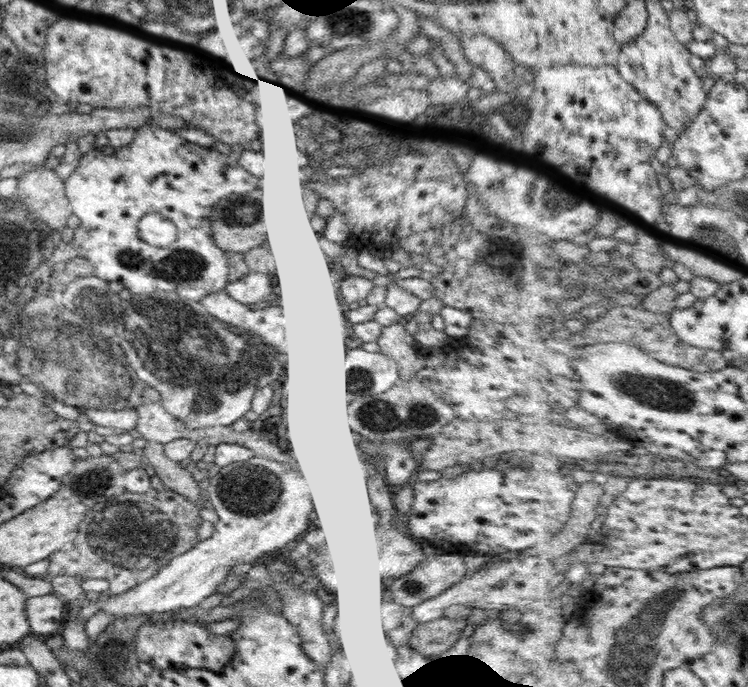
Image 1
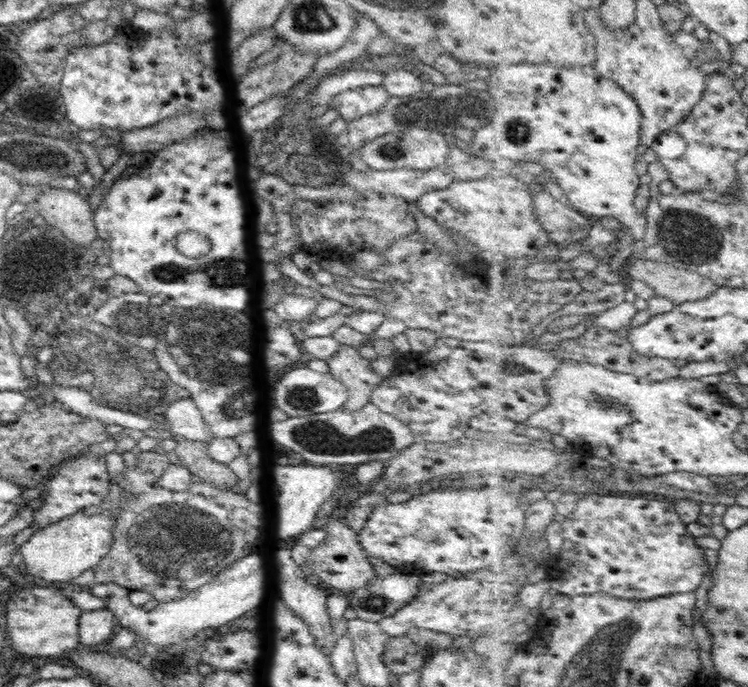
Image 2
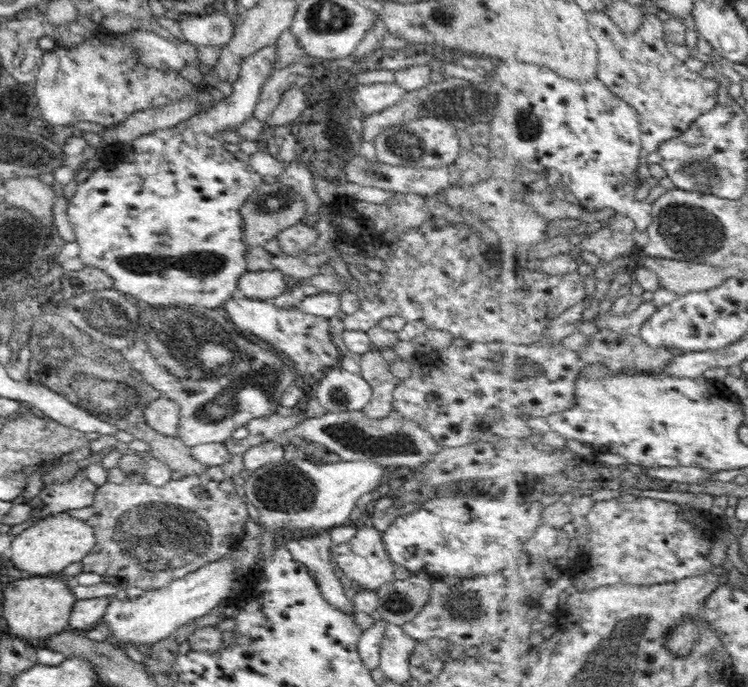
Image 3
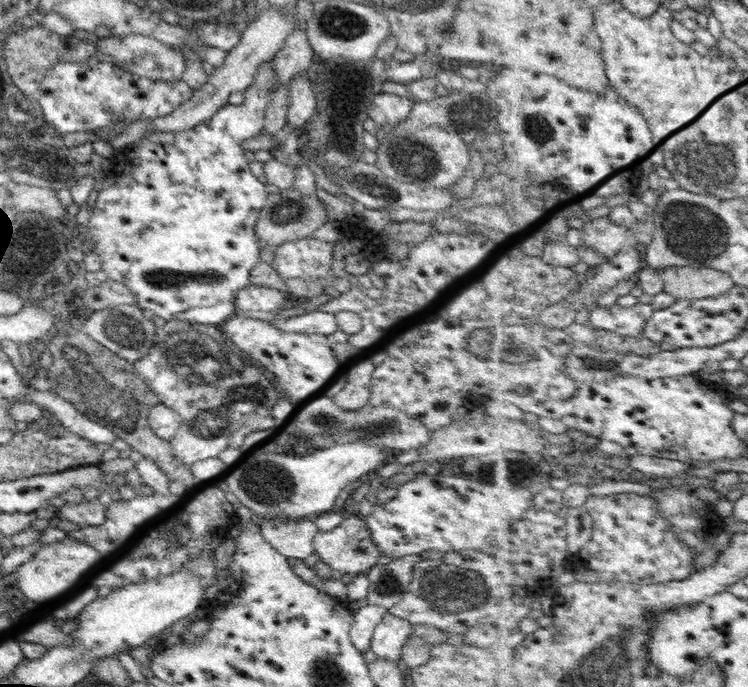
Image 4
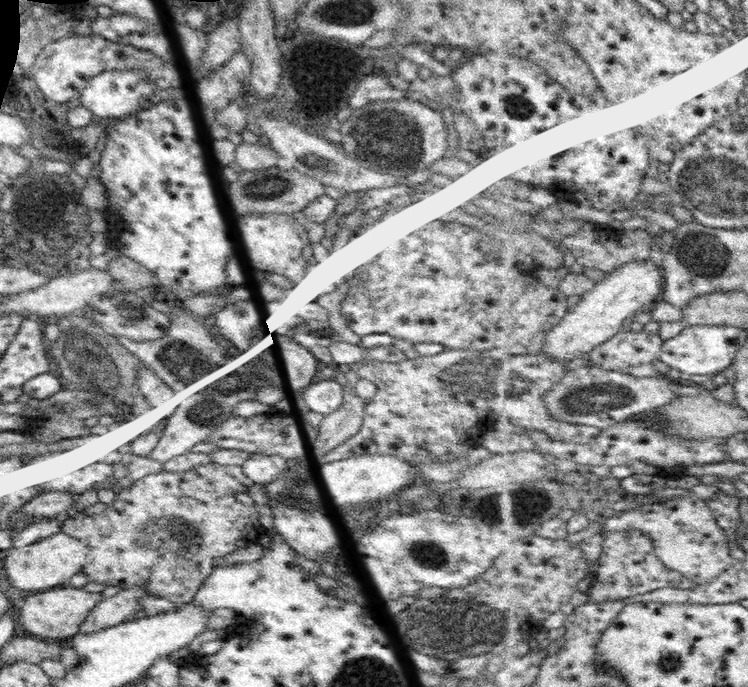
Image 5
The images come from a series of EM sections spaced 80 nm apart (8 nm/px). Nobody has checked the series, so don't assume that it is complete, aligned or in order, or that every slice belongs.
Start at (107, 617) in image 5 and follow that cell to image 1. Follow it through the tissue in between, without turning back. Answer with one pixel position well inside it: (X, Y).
(45, 614)

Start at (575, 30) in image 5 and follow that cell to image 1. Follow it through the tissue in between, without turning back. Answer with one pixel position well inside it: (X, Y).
(655, 62)

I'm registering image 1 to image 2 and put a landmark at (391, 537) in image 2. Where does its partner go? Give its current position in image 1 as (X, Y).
(435, 516)

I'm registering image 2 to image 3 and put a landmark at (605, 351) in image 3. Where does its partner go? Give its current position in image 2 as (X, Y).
(598, 356)

